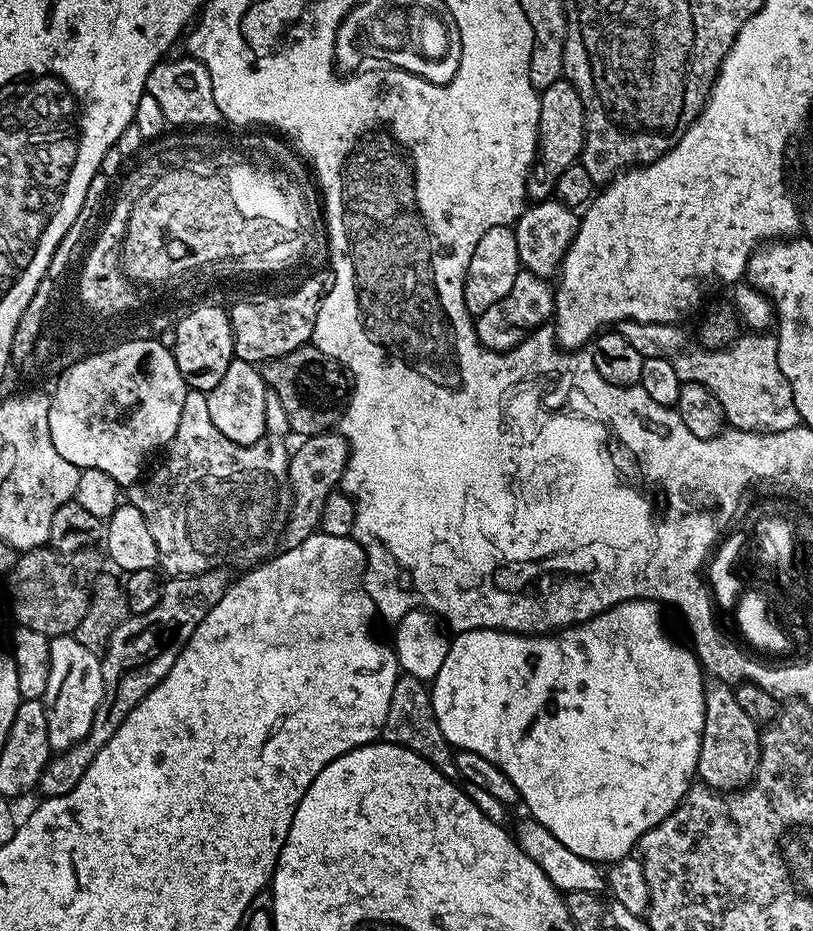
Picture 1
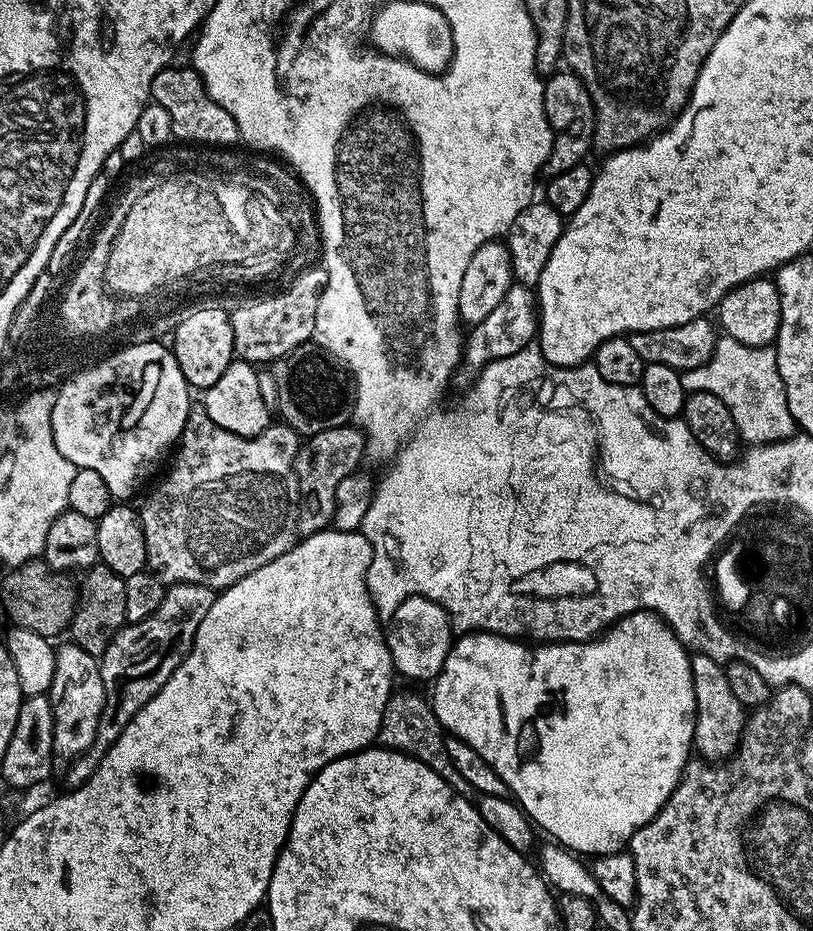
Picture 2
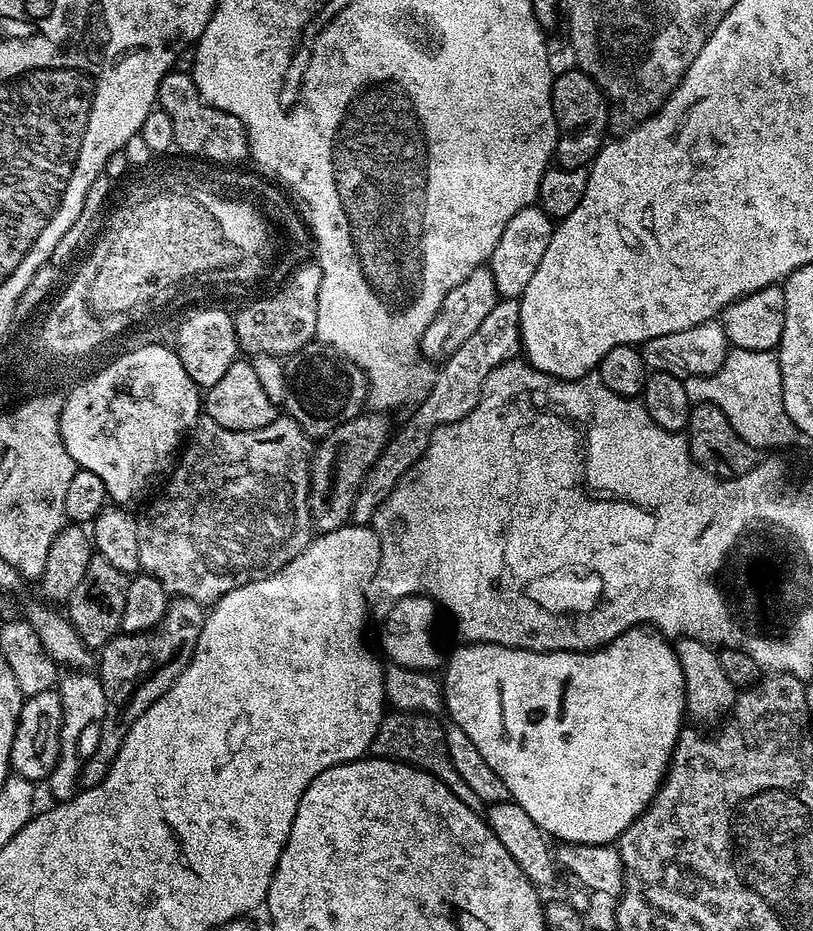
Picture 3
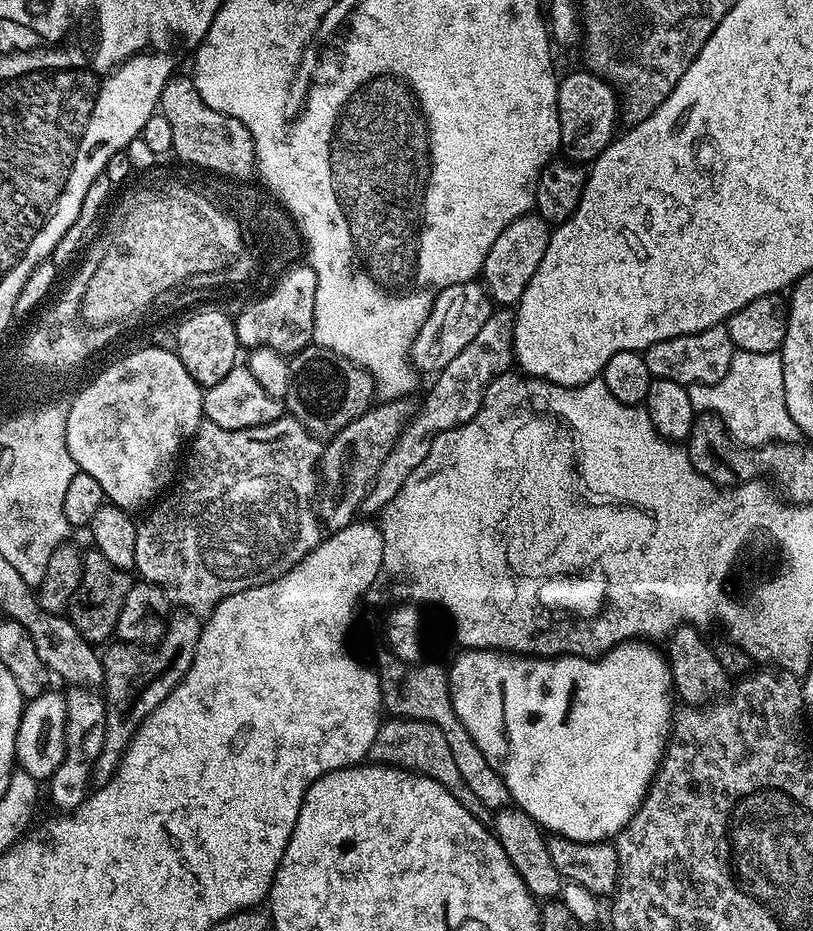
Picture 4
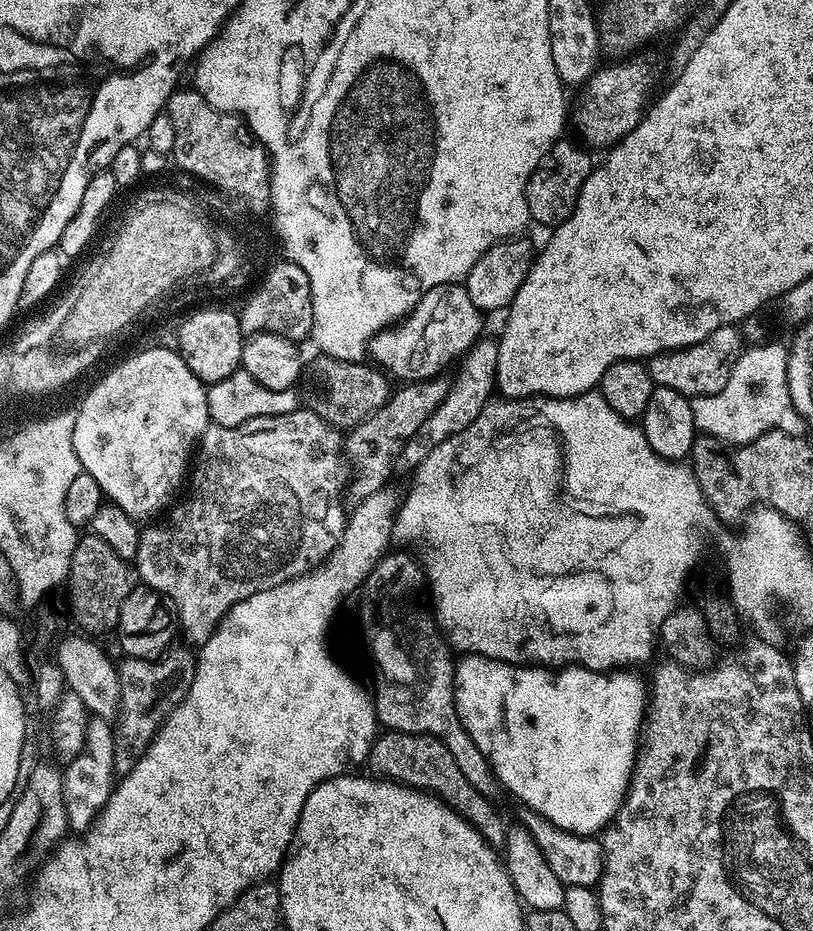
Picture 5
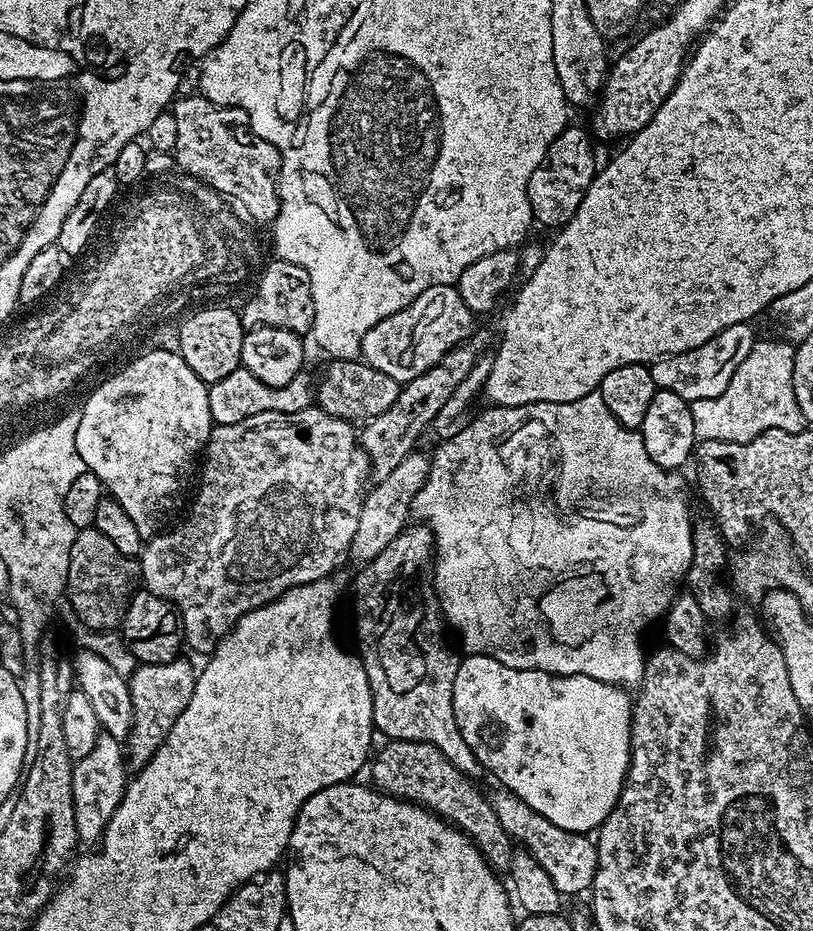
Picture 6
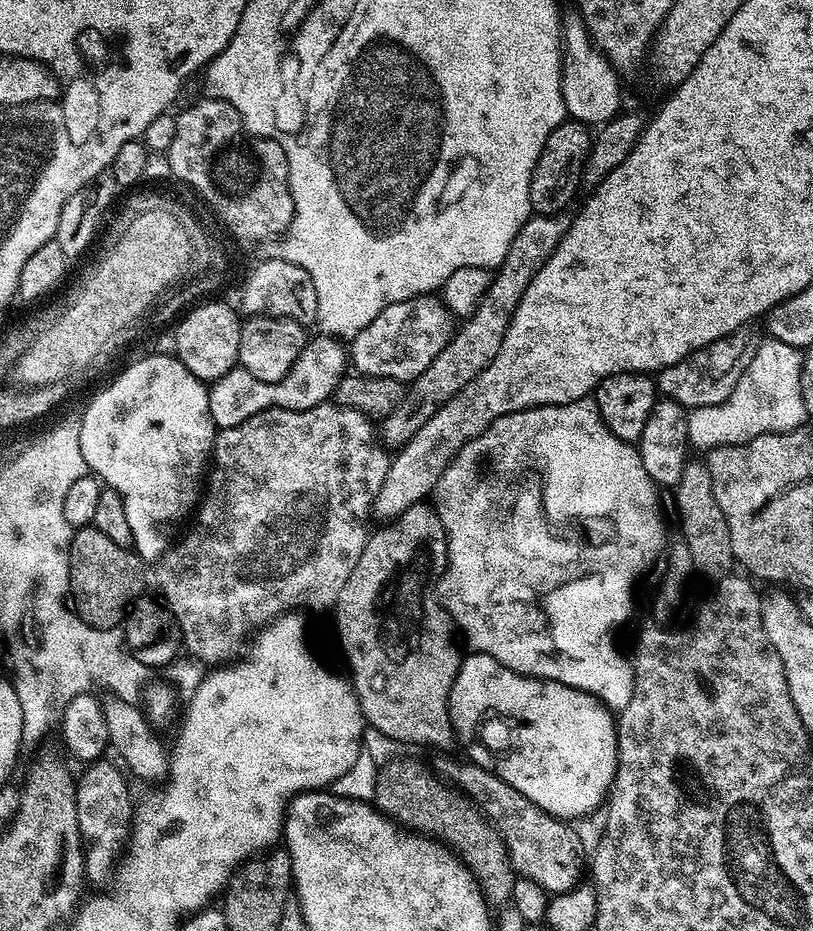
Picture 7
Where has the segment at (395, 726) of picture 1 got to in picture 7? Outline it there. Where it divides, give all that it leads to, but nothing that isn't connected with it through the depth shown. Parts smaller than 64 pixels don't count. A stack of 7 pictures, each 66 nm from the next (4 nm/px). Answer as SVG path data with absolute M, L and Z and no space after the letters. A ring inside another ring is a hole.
M392 760L379 769L374 804L384 815L392 817L406 828L427 834L451 848L471 870L472 876L480 881L480 889L484 891L485 899L493 905L504 903L507 905L512 899L512 891L518 877L512 868L506 842L488 817L463 792L457 790L451 783L448 784L443 784L420 760Z

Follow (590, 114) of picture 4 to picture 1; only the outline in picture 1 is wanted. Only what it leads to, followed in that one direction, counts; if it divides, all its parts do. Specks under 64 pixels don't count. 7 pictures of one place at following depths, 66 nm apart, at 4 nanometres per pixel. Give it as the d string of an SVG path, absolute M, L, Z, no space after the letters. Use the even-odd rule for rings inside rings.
M561 78L540 92L540 117L538 118L538 146L536 162L528 174L526 197L529 201L547 200L556 191L558 177L566 166L577 163L584 148L584 107L578 90L572 83Z

